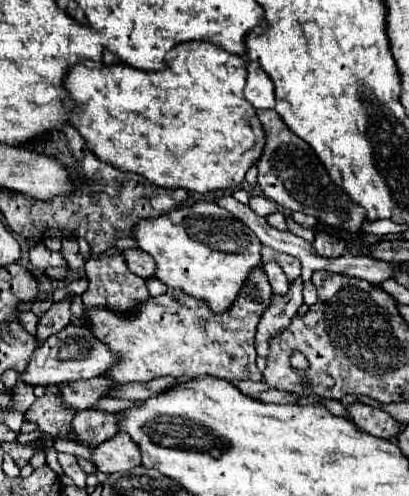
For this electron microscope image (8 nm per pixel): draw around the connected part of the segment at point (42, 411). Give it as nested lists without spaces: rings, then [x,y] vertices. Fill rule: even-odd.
[[[48,386],[42,398],[36,398],[34,404],[26,410],[26,420],[36,422],[38,430],[42,432],[42,446],[52,448],[54,440],[66,438],[76,440],[72,432],[72,420],[76,410],[66,406],[60,398],[60,386]]]

